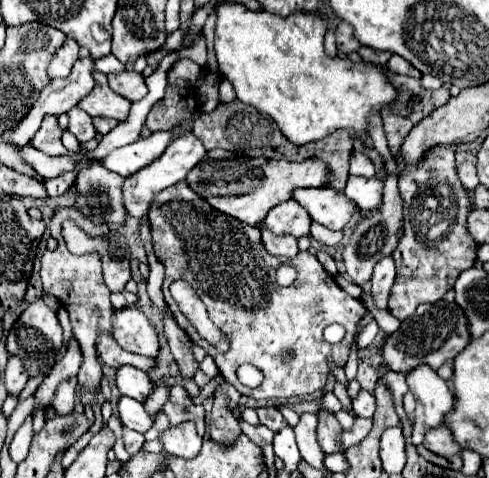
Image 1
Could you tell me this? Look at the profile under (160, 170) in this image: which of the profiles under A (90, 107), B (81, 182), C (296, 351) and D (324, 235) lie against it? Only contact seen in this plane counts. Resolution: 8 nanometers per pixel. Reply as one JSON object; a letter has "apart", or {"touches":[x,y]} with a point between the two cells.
{"A":"apart","B":{"touches":[123,197]},"C":{"touches":[159,193]},"D":"apart"}

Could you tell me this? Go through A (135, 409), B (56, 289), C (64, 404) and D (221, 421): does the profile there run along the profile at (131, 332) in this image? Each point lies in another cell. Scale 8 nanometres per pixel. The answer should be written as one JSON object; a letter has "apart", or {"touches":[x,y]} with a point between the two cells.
{"A":"apart","B":{"touches":[110,321]},"C":"apart","D":"apart"}

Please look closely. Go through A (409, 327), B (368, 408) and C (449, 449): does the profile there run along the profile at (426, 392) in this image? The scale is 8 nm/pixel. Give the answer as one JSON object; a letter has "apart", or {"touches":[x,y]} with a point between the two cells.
{"A":{"touches":[419,365]},"B":"apart","C":{"touches":[429,429]}}

